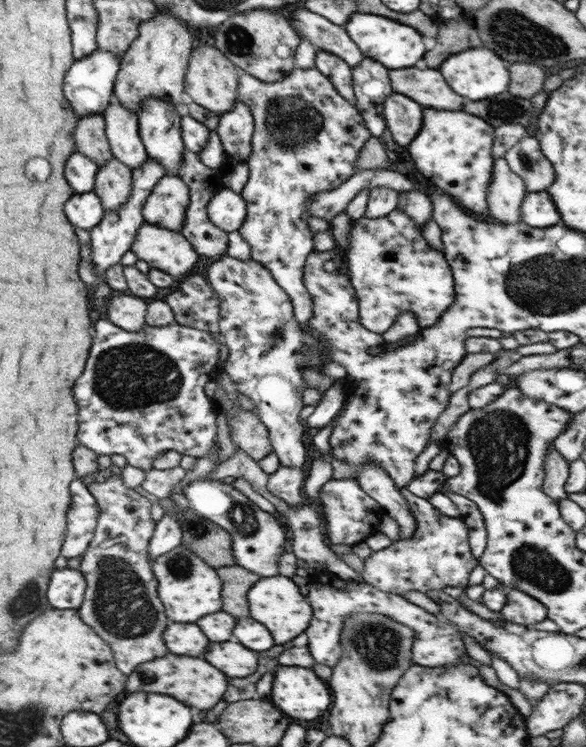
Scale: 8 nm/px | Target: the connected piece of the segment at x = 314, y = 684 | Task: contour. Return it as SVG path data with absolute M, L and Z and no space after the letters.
M282 666L274 674L272 700L284 714L292 718L314 720L328 710L332 696L324 680L320 680L312 670L300 666Z

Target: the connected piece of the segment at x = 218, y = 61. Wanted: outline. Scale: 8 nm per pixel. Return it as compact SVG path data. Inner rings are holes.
M211 41L191 51L184 79L186 98L190 102L199 104L214 114L223 115L225 112L230 112L237 102L238 83L236 65L214 47Z

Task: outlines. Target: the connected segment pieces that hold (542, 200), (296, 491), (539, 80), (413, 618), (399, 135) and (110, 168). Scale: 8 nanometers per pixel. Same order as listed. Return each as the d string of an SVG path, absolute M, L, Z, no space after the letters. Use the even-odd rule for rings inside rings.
M528 192L521 202L521 222L531 227L546 228L560 222L560 214L546 192Z
M280 465L274 474L269 474L267 489L288 505L302 505L306 501L303 492L305 478L306 469Z
M510 64L510 94L532 98L542 89L547 76L537 64Z
M334 576L334 580L330 580L328 584L324 580L321 583L310 584L308 592L306 598L312 607L312 620L306 630L306 636L309 651L318 664L336 666L336 662L340 660L340 642L338 642L340 628L343 627L346 617L359 612L383 614L412 628L415 632L412 645L413 664L430 668L442 667L444 664L456 662L467 653L463 635L456 626L408 602L402 595L380 591L361 579L344 582L342 579L338 580L338 576Z
M393 92L383 104L385 123L393 139L404 150L409 142L420 132L422 124L422 105L411 98Z
M116 158L100 166L95 176L94 192L101 198L103 209L115 210L127 203L132 192L132 170Z

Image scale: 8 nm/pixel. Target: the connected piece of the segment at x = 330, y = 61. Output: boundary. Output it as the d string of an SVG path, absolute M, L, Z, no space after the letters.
M318 50L315 56L315 67L324 73L334 85L334 88L355 106L356 99L352 88L353 68L339 56L326 51Z

